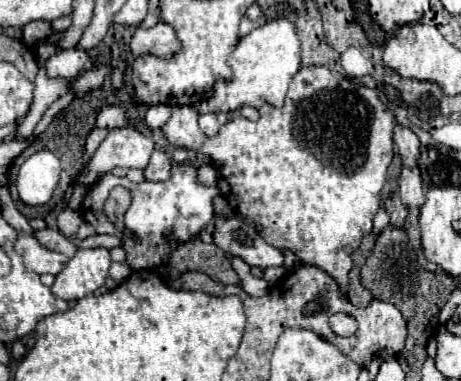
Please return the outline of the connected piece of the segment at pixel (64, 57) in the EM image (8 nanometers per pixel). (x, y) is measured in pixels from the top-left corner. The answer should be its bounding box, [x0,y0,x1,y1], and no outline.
[47,50,87,80]

